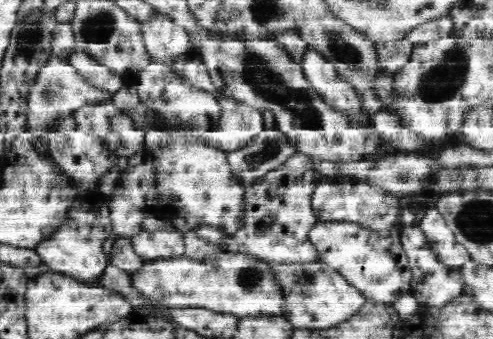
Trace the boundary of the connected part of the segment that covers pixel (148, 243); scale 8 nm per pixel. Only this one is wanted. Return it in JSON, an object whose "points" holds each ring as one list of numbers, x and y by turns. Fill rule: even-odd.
{"points":[[170,227,153,232,142,229,130,240,134,251,146,262,185,256,183,234]]}

